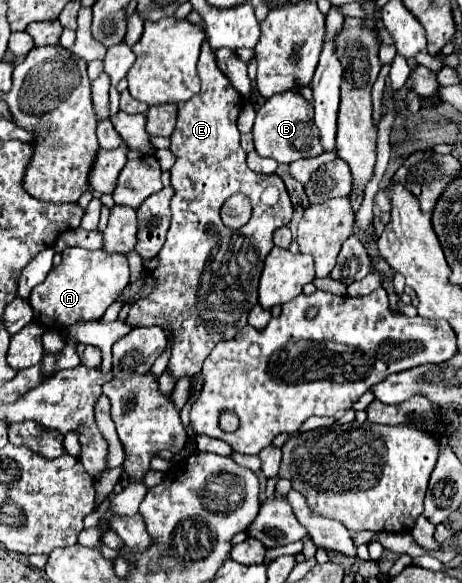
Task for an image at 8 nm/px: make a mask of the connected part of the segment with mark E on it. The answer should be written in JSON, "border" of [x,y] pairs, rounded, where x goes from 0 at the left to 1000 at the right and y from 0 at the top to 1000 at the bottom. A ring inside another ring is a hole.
{"border":[[[439,70],[435,98],[426,108],[435,132],[435,160],[405,177],[387,177],[383,218],[370,232],[370,259],[383,269],[383,280],[370,286],[370,317],[379,334],[370,341],[370,393],[361,413],[344,431],[344,455],[327,468],[335,492],[323,506],[305,509],[284,523],[275,554],[284,561],[348,561],[370,575],[370,616],[361,640],[374,654],[392,647],[413,647],[435,636],[439,619],[474,585],[504,581],[522,561],[535,557],[535,540],[556,520],[556,489],[569,465],[569,448],[591,427],[591,396],[621,386],[634,369],[634,352],[621,331],[621,321],[604,300],[561,300],[535,286],[535,262],[517,249],[513,201],[522,194],[522,163],[500,146],[491,129],[470,111],[470,91],[457,84],[452,70]],[[509,331],[543,338],[548,369],[543,379],[513,396],[500,396],[483,386],[474,358]]]}

